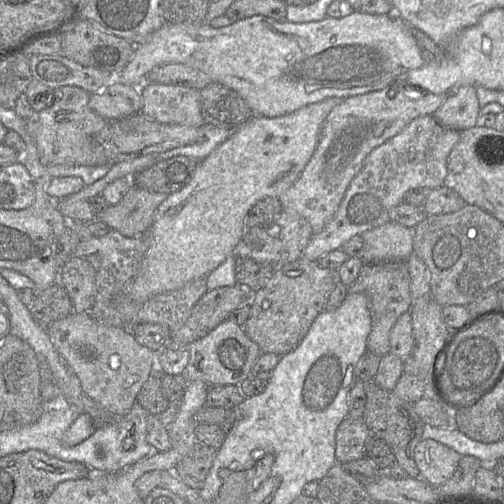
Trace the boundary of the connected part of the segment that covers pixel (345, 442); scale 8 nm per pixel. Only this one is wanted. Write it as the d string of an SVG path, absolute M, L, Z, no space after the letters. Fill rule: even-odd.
M346 417L336 430L336 462L342 465L364 457L364 442L368 435L369 429L362 419Z

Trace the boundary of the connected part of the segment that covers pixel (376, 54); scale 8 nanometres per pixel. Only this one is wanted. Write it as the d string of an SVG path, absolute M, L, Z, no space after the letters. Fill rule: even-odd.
M353 11L341 18L326 17L320 21L305 23L279 22L265 16L252 16L236 21L226 27L213 28L209 23L190 22L187 19L181 23L165 23L160 29L154 32L147 40L135 45L135 51L131 60L122 71L116 76L117 80L129 85L141 86L145 83L146 77L154 68L165 64L184 64L196 68L207 74L214 83L226 86L236 91L247 103L253 112L253 116L278 117L289 114L306 105L320 102L326 98L336 97L345 99L347 97L367 94L381 90L398 79L404 79L410 70L420 68L427 62L420 47L413 35L412 27L396 15L373 15Z

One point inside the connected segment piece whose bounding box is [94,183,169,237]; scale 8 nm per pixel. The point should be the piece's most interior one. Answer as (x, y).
(134, 214)

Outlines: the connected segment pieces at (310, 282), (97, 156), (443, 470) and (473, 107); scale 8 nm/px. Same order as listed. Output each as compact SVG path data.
M301 257L278 266L270 279L249 297L250 315L243 326L245 332L259 346L262 353L273 353L278 356L289 353L299 345L317 315L324 310L336 283L336 271L323 268L316 261Z
M74 86L55 88L52 104L35 113L32 119L26 119L27 130L34 137L42 165L100 166L117 161L118 149L111 139L109 121L89 107L90 95Z
M422 439L414 449L420 478L431 486L445 483L454 473L461 455L433 439Z
M463 85L446 96L433 116L442 126L462 131L476 125L480 110L475 87Z

